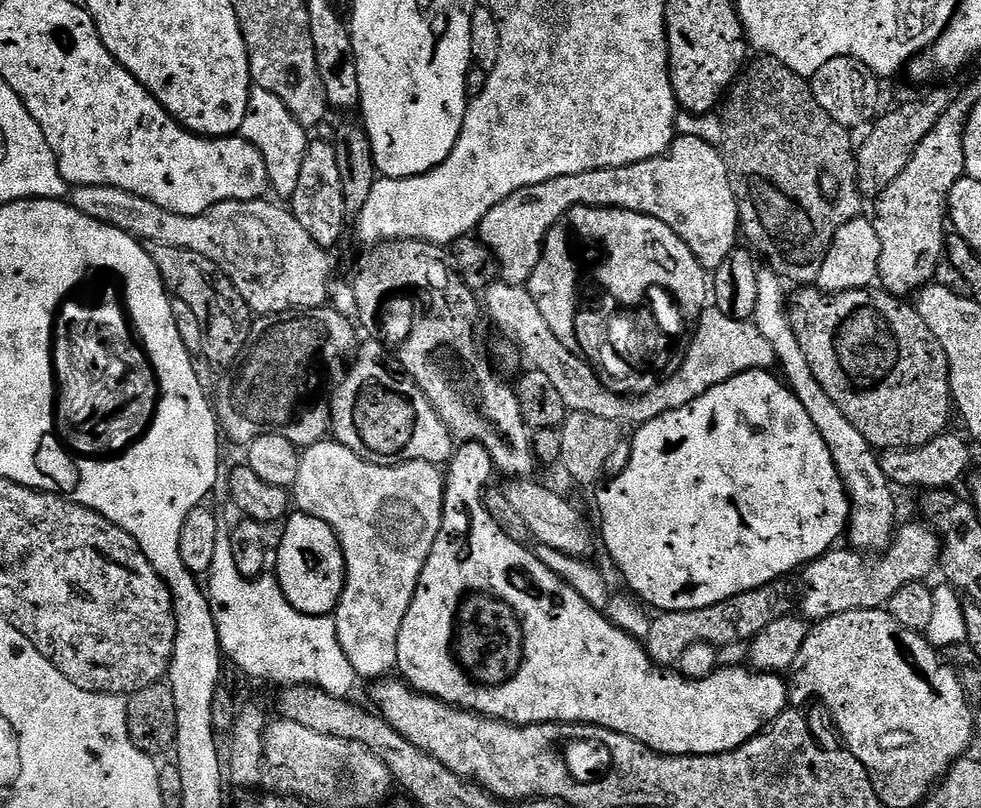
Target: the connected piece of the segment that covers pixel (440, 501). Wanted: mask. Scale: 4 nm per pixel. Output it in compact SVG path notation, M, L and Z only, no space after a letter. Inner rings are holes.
M325 438L303 449L298 478L294 485L294 504L306 516L340 512L344 520L335 521L336 537L344 552L346 579L340 606L334 613L337 634L346 658L353 664L357 677L375 682L387 677L397 667L400 627L408 605L420 586L420 575L432 553L434 542L444 521L445 473L435 464L371 464L354 450Z

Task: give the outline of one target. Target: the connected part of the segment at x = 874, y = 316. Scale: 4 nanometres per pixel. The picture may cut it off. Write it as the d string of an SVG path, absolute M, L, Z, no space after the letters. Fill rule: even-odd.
M804 286L799 289L800 293L793 295L790 300L790 315L792 317L792 328L800 340L806 358L818 378L818 382L834 398L834 402L854 422L854 426L872 443L873 449L917 449L924 444L930 444L937 436L949 431L948 419L954 416L954 399L952 397L952 383L948 373L948 359L942 342L926 326L926 322L916 313L911 303L905 302L901 297L892 295L891 292L877 290L874 292L871 287L850 289L848 292L823 292L816 286Z

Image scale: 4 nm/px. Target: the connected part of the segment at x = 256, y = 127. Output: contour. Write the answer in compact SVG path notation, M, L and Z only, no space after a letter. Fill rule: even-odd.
M253 87L242 135L255 146L259 159L266 162L271 191L284 198L292 197L300 176L306 171L304 155L310 143L309 129L297 122L282 98L270 94L270 90Z

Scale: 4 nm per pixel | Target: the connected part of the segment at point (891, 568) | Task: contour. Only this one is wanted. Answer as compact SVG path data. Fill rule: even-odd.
M927 523L925 524L908 524L905 528L903 525L895 533L894 542L888 545L883 554L875 558L865 558L856 550L833 550L813 560L802 572L804 597L801 600L799 597L799 611L809 621L819 622L834 618L838 614L846 614L850 610L884 608L904 586L927 581L927 576L935 568L937 571L941 563L942 540Z

